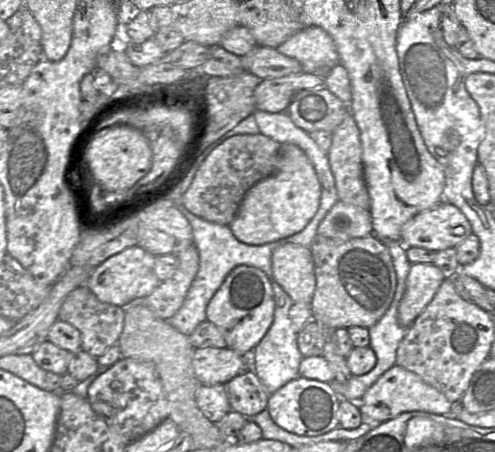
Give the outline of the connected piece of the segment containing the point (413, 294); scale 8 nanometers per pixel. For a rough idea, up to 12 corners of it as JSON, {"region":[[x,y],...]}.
{"region":[[433,263],[411,264],[398,319],[409,328],[445,280]]}

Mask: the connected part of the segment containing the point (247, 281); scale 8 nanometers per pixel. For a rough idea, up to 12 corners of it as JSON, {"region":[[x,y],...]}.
{"region":[[235,267],[206,308],[240,355],[268,332],[275,301],[258,268]]}

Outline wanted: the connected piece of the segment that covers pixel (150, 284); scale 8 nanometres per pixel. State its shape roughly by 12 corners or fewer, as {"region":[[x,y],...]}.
{"region":[[137,245],[94,268],[84,285],[126,308],[161,283]]}

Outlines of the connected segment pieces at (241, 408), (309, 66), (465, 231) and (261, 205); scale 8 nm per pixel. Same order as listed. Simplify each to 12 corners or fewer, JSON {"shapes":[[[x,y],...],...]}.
{"shapes":[[[252,369],[226,384],[230,409],[252,417],[269,393]],[[304,27],[276,50],[306,73],[340,63],[332,37]],[[443,200],[411,218],[400,242],[438,252],[472,233]],[[306,153],[244,195],[229,228],[259,246],[302,231],[321,186]]]}

